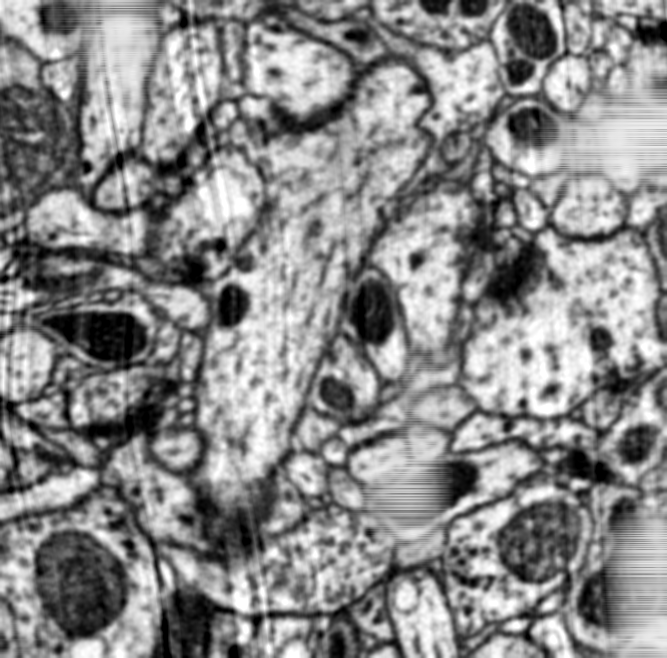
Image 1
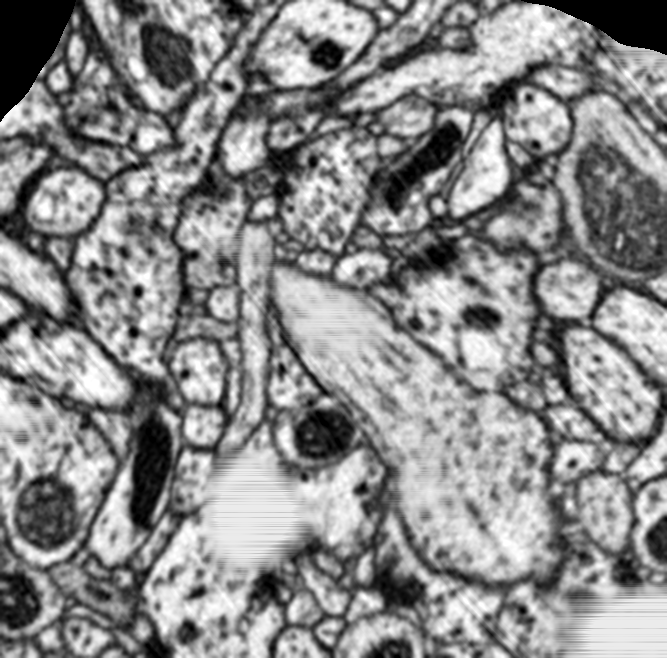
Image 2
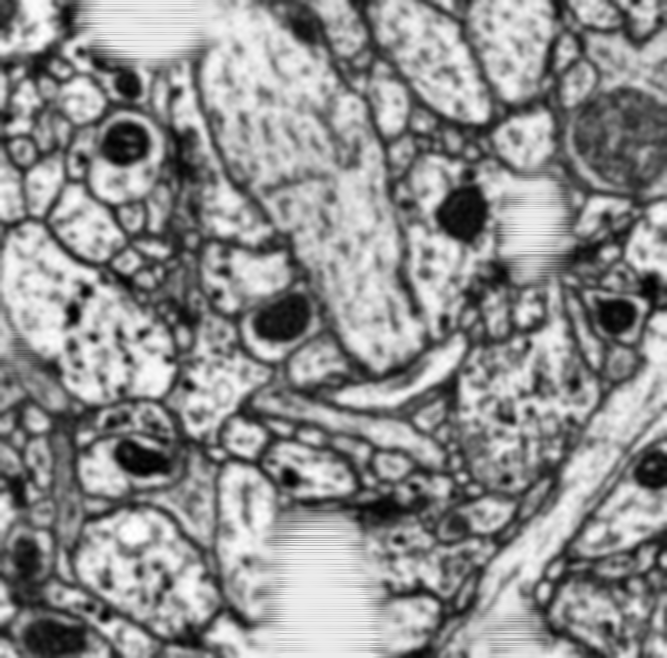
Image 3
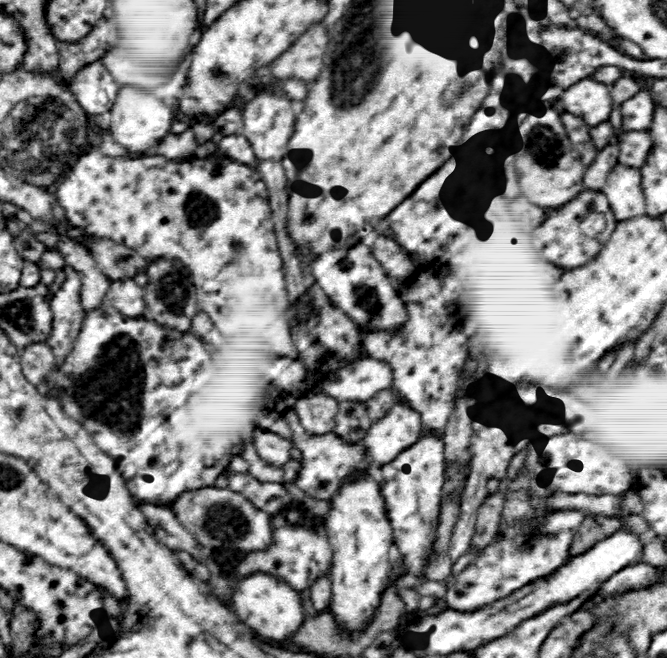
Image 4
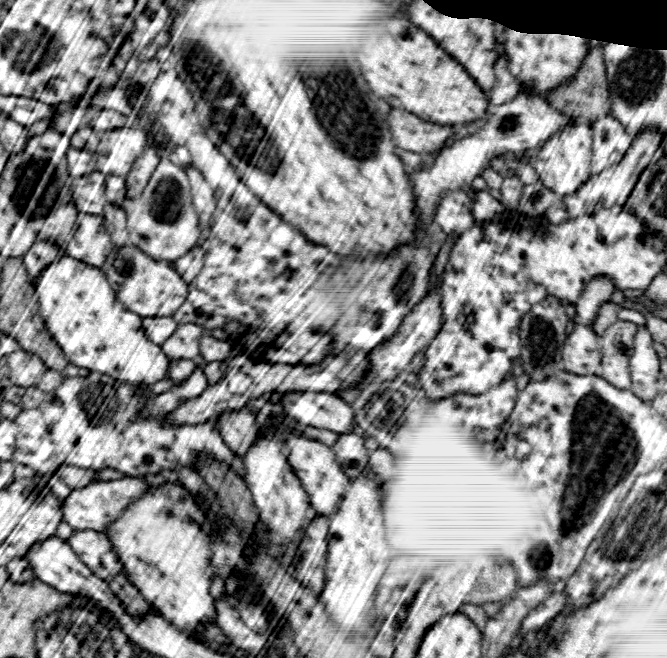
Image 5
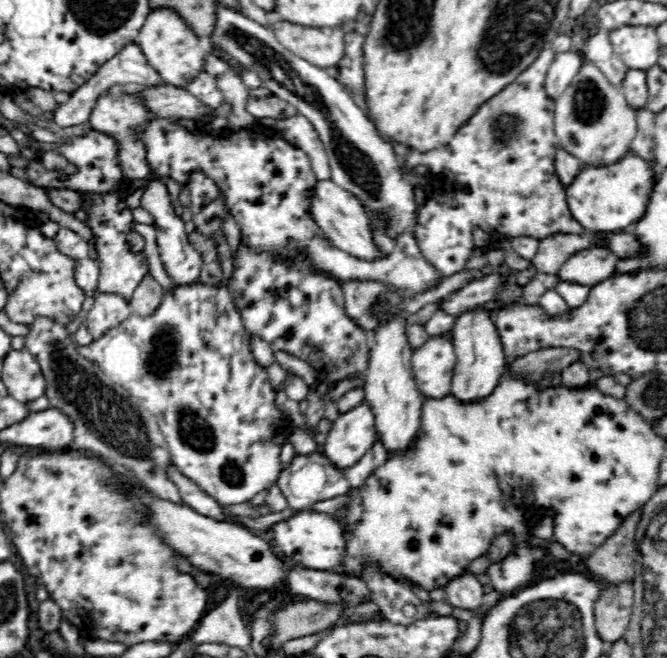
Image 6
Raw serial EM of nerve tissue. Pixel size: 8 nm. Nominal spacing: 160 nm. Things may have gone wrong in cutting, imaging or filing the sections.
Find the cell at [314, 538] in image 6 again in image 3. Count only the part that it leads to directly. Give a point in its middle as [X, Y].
[406, 624]

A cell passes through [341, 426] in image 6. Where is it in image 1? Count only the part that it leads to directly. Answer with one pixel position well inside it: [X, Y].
[379, 463]

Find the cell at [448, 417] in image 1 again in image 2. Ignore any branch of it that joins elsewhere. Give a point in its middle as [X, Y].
[256, 255]

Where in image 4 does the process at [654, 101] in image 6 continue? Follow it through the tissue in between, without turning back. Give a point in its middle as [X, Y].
[636, 146]

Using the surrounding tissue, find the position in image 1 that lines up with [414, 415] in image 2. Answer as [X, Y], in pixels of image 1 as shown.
[318, 221]

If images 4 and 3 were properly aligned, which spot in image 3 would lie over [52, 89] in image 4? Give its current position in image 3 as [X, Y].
[617, 89]

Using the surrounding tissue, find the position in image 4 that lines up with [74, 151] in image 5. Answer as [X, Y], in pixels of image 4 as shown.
[636, 105]

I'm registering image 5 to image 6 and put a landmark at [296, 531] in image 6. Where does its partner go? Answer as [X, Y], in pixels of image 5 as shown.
[476, 629]

